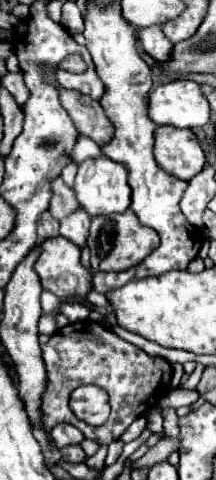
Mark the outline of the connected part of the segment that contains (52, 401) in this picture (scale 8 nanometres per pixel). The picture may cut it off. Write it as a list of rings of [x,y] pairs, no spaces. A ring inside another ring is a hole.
[[[91,320],[67,324],[65,328],[57,330],[51,340],[41,346],[41,350],[47,366],[47,388],[41,394],[41,426],[47,434],[51,434],[57,424],[67,422],[79,428],[85,438],[99,442],[99,446],[109,446],[121,438],[135,418],[143,416],[161,400],[165,386],[169,390],[171,364],[165,358],[149,356],[141,348],[121,340],[115,332]],[[83,384],[101,386],[111,396],[111,416],[99,428],[77,420],[69,410],[69,394]]]

